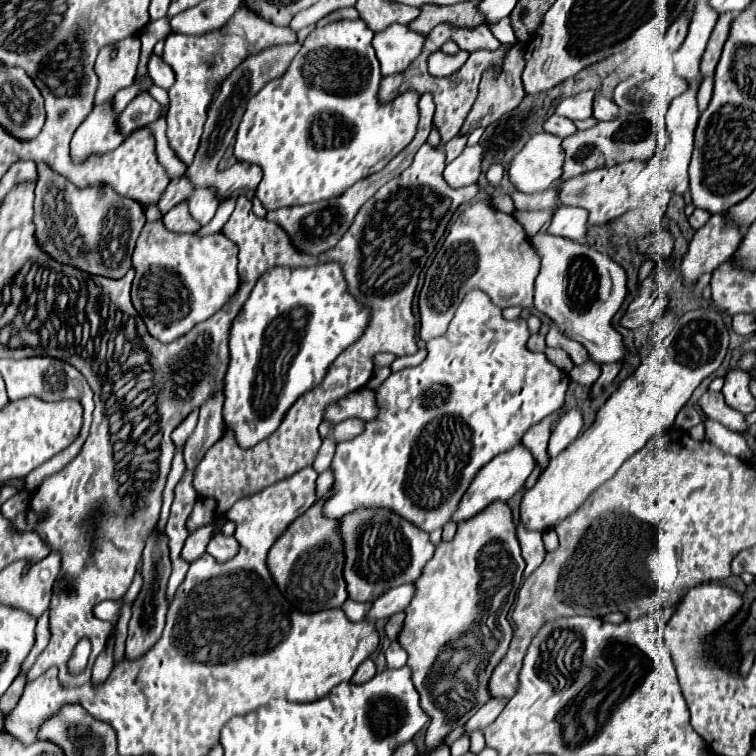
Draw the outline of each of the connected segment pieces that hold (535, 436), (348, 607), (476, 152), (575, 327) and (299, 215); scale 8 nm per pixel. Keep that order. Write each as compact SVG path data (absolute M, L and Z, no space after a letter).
M557 413L549 415L549 419L543 419L541 423L533 425L525 437L523 437L523 445L531 451L531 455L535 457L535 461L539 463L539 471L543 473L545 467L549 465L549 455L547 455L547 443L549 443L549 435L551 435L551 423L557 417Z
M347 599L347 603L343 605L343 611L351 621L363 621L369 607L371 607L371 603L367 603L367 605L365 603L353 603L351 599Z
M479 143L473 147L465 147L463 153L445 167L445 181L451 187L465 187L479 179L481 163L485 157L485 147Z
M537 233L533 239L541 255L541 271L535 279L535 307L547 315L555 327L581 343L591 359L599 365L623 361L625 347L621 335L611 327L611 319L625 299L627 275L607 255L595 251L591 245L579 245L565 237Z
M423 93L421 95L421 101L419 101L419 109L421 109L421 119L419 119L419 127L417 127L417 135L413 139L413 143L409 143L409 147L397 155L397 159L393 159L393 163L389 163L389 167L385 167L385 171L377 173L377 175L369 175L361 181L357 181L353 187L349 187L349 191L345 191L341 197L333 197L329 201L319 201L319 203L313 203L313 205L297 205L297 207L281 207L277 211L271 211L267 213L265 219L269 221L275 221L279 223L291 237L291 243L299 249L299 251L305 251L309 255L319 255L331 247L337 245L337 241L343 237L343 233L349 229L349 225L353 223L357 211L361 209L363 203L367 203L377 191L379 187L383 187L389 179L393 177L399 177L411 163L413 163L413 155L417 153L417 149L427 141L429 137L429 131L431 131L431 121L435 112L435 103L433 101L433 95L431 93Z

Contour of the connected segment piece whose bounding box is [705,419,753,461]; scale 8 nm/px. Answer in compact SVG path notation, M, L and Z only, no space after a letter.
M707 419L705 421L705 437L707 437L707 441L711 441L719 449L723 449L725 453L731 453L735 457L741 457L745 461L749 461L753 457L751 451L749 451L749 447L747 447L745 437L739 435L739 433L729 431L719 421L713 421L713 419Z

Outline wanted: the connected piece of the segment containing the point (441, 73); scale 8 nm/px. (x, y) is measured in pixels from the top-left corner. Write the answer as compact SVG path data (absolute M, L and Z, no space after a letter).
M463 50L457 55L445 55L443 51L437 51L428 59L428 72L435 77L447 77L458 71L461 63L467 61L468 57L469 52Z

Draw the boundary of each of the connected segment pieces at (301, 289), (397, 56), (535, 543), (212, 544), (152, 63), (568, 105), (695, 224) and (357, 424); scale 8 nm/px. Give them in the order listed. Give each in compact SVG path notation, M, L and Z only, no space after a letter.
M329 261L313 267L273 267L255 283L241 313L229 331L229 367L225 373L223 421L241 449L251 449L277 431L289 407L307 391L315 389L329 365L351 347L371 321L369 307L361 305L349 291L339 263Z
M393 23L387 29L375 33L373 49L381 63L383 77L401 73L409 67L409 63L421 53L425 35L417 35L407 25Z
M521 523L517 525L517 541L521 545L521 555L525 559L525 573L523 575L527 577L529 573L533 573L541 565L547 551L543 547L541 535L537 531L525 529Z
M217 533L207 545L207 553L211 557L215 557L217 561L229 561L237 553L237 541L235 541L235 537L225 537L225 535Z
M149 59L149 77L161 89L171 89L171 85L175 81L175 75L173 75L171 67L165 65L163 59Z
M583 91L573 97L567 97L557 105L555 113L561 117L567 117L571 121L589 119L589 117L593 117L593 97L595 97L595 91Z
M695 209L695 211L693 211L693 215L689 217L689 225L691 225L691 227L693 227L695 231L697 231L699 227L703 227L703 225L705 225L705 223L709 221L709 217L711 217L711 215L709 215L707 211L701 211L701 209Z
M347 419L347 421L333 427L333 435L335 435L337 443L341 443L341 441L355 439L357 435L361 435L363 429L365 429L365 423L361 419Z

